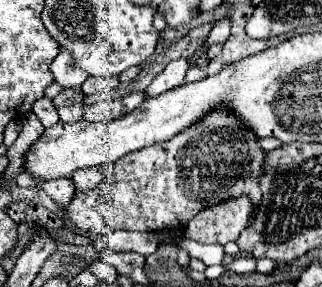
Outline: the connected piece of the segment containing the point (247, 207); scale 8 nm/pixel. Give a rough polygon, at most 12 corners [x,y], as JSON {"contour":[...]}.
{"contour":[[248,196],[198,212],[184,236],[200,244],[228,244],[252,216]]}

